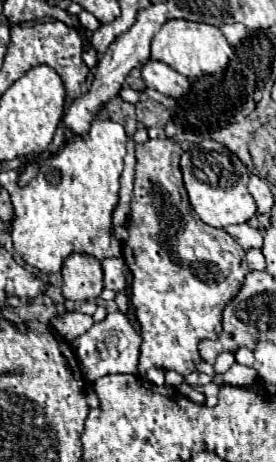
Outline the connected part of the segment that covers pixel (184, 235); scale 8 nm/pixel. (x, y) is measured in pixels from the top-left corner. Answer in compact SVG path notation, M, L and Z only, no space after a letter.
M159 137L139 143L135 147L137 165L135 165L135 187L131 195L131 219L129 219L129 237L122 244L122 255L131 273L131 303L135 317L141 323L141 357L139 373L141 377L149 367L173 369L179 375L187 377L195 371L195 361L199 359L197 343L201 339L215 339L221 333L221 313L223 307L239 293L245 273L243 273L243 249L231 239L223 229L205 225L189 205L189 197L183 185L183 173L179 159L183 149L177 141Z

